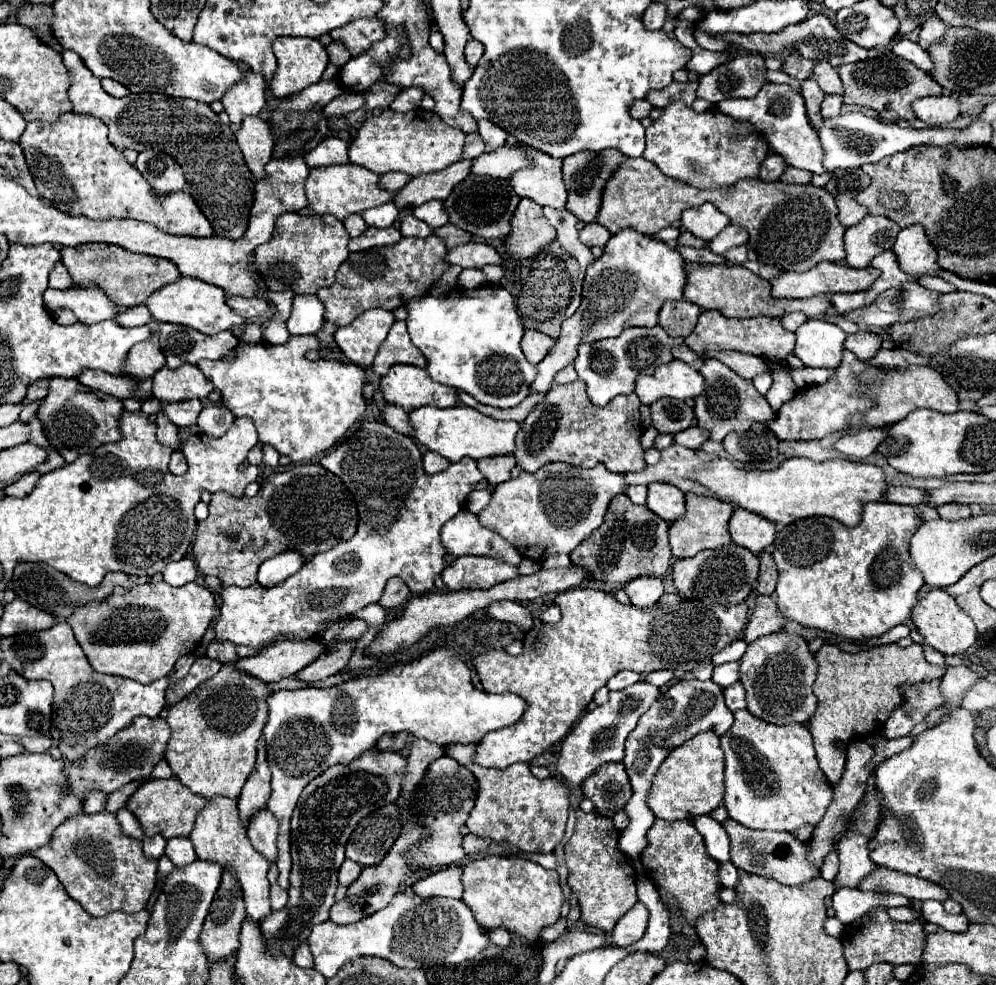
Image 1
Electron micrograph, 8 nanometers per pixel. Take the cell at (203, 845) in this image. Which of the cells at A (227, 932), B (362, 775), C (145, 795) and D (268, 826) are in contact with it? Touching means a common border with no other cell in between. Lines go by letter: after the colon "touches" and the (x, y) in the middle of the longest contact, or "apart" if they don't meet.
A: touches (240, 887)
B: touches (266, 916)
C: touches (195, 818)
D: touches (254, 847)

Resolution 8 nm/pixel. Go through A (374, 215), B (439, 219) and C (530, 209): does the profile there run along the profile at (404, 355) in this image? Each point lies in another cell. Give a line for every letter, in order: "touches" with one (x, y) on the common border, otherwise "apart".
A: apart
B: apart
C: apart

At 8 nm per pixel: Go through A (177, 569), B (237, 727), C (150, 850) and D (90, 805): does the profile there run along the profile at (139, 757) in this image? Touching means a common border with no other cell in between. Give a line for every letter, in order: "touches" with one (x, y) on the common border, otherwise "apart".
A: apart
B: touches (169, 738)
C: apart
D: touches (95, 790)

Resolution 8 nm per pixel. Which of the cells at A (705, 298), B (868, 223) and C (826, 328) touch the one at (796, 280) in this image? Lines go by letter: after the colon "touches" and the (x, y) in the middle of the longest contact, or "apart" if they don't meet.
A: touches (793, 298)
B: touches (858, 268)
C: apart

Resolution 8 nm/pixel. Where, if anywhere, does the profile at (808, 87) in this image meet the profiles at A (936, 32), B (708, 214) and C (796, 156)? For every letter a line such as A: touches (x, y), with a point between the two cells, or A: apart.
A: apart
B: apart
C: touches (804, 101)

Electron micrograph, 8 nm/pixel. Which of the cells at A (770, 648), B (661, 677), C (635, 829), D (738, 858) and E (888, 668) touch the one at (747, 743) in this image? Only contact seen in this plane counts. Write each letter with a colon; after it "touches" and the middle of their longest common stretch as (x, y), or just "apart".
A: touches (772, 722)
B: apart
C: touches (730, 726)
D: touches (758, 829)
E: touches (816, 756)

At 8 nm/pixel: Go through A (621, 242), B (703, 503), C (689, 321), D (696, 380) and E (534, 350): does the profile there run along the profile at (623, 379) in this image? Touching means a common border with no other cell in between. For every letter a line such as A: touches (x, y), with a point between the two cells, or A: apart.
A: touches (611, 337)
B: apart
C: touches (668, 333)
D: touches (649, 374)
E: apart

